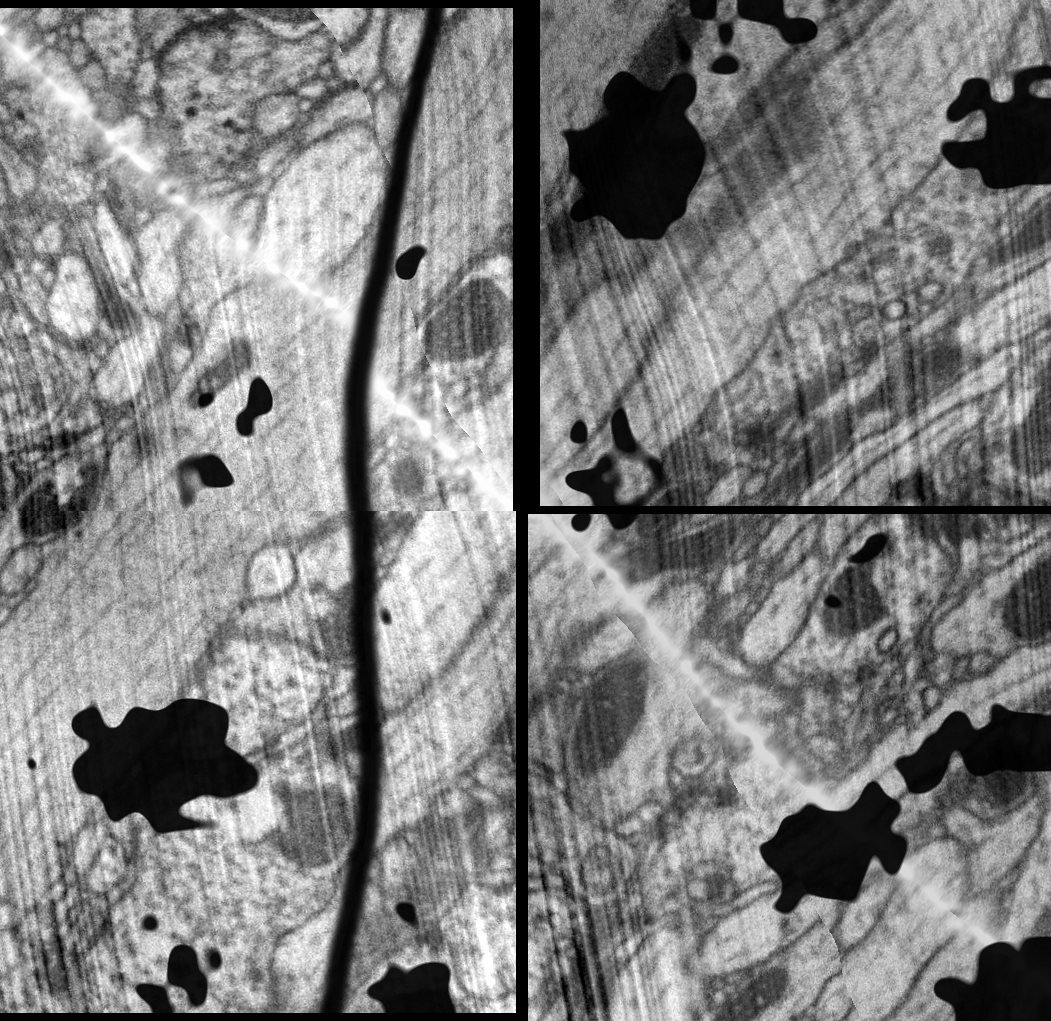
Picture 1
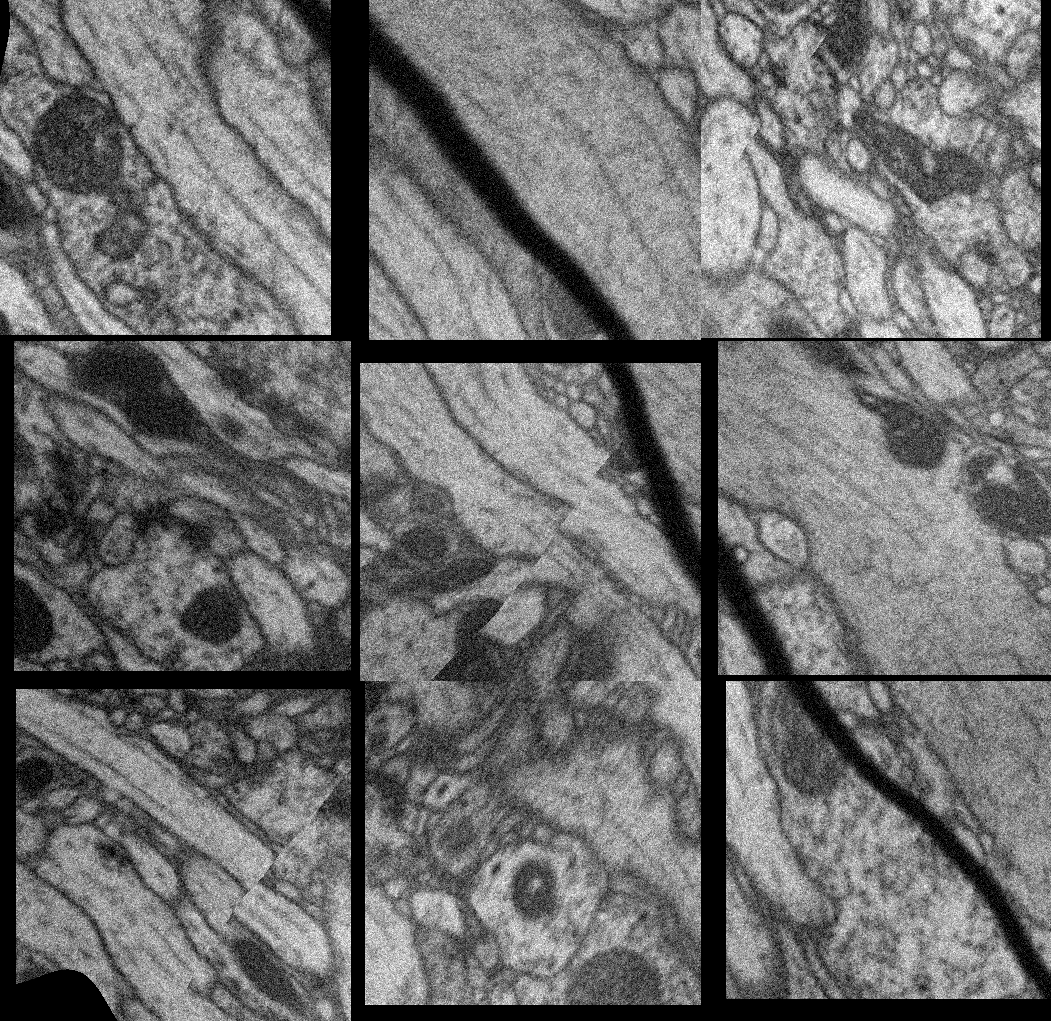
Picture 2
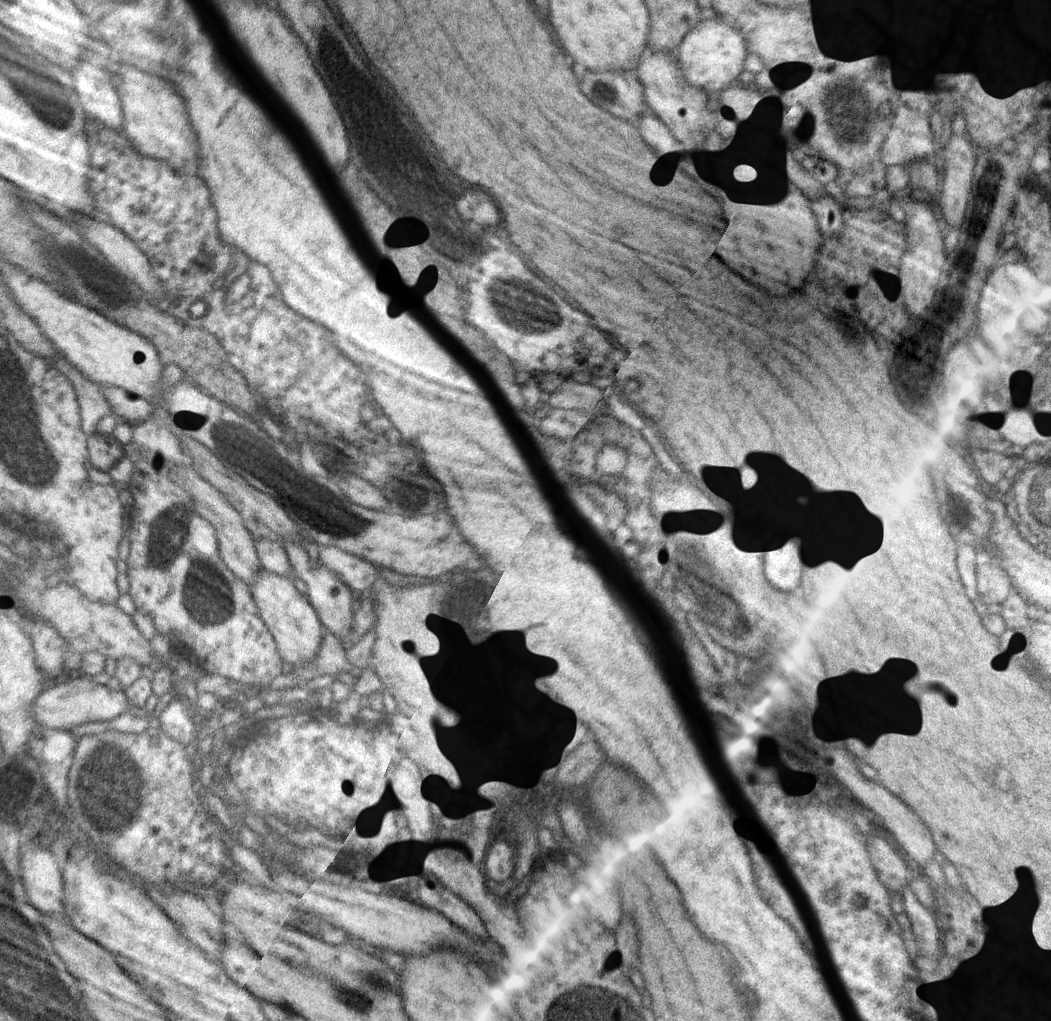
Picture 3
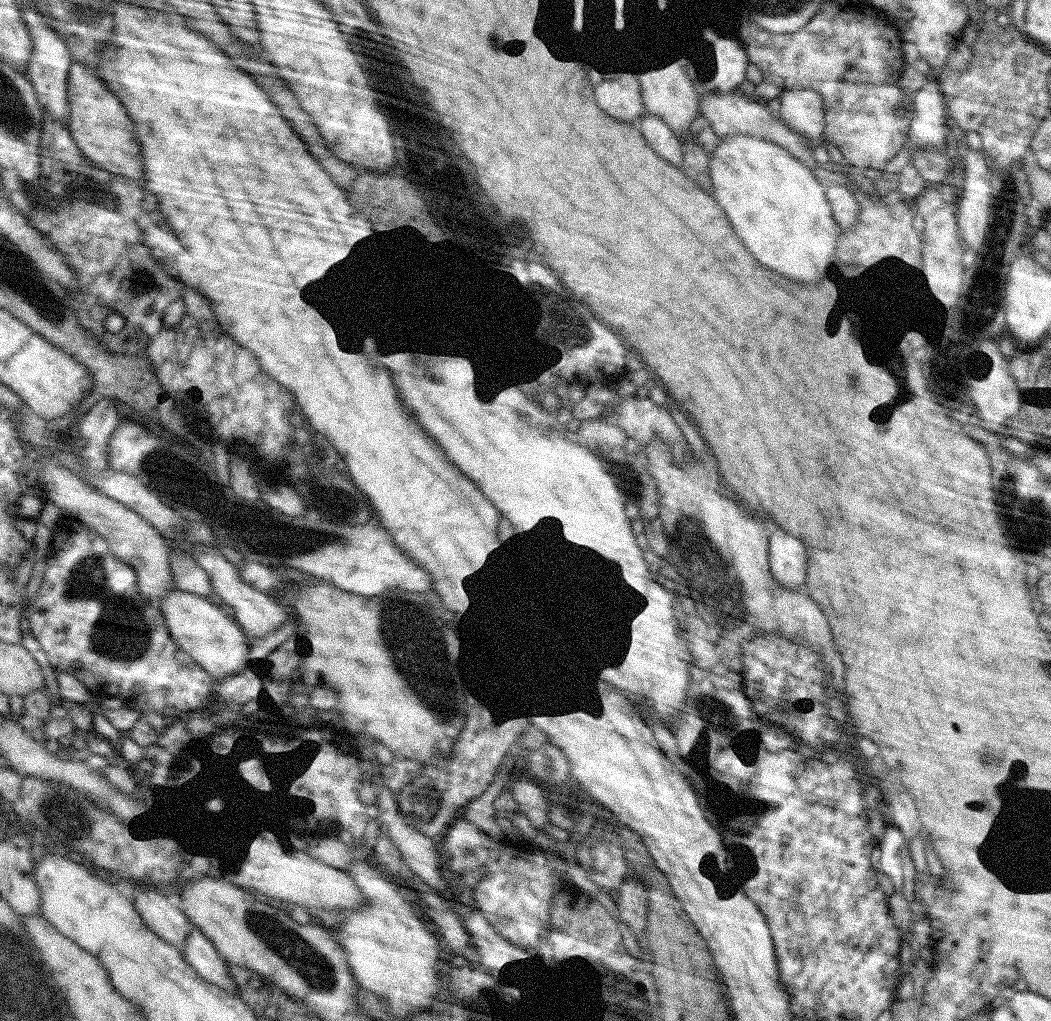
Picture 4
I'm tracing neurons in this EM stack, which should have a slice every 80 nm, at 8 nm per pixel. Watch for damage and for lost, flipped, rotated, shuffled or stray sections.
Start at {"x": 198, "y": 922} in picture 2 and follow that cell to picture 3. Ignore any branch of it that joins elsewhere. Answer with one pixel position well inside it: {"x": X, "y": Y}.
{"x": 238, "y": 961}

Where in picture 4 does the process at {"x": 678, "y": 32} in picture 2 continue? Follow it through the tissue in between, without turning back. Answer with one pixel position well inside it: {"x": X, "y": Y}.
{"x": 664, "y": 92}

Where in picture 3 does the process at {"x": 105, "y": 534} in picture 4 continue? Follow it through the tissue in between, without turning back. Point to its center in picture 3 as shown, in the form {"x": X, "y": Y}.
{"x": 236, "y": 548}

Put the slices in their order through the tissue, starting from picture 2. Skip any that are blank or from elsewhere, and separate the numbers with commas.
2, 1, 4, 3

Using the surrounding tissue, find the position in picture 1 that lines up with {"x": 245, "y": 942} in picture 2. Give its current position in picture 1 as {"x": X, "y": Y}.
{"x": 795, "y": 955}

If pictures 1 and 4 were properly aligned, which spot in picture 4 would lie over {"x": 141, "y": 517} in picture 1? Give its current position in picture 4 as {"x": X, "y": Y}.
{"x": 950, "y": 539}

